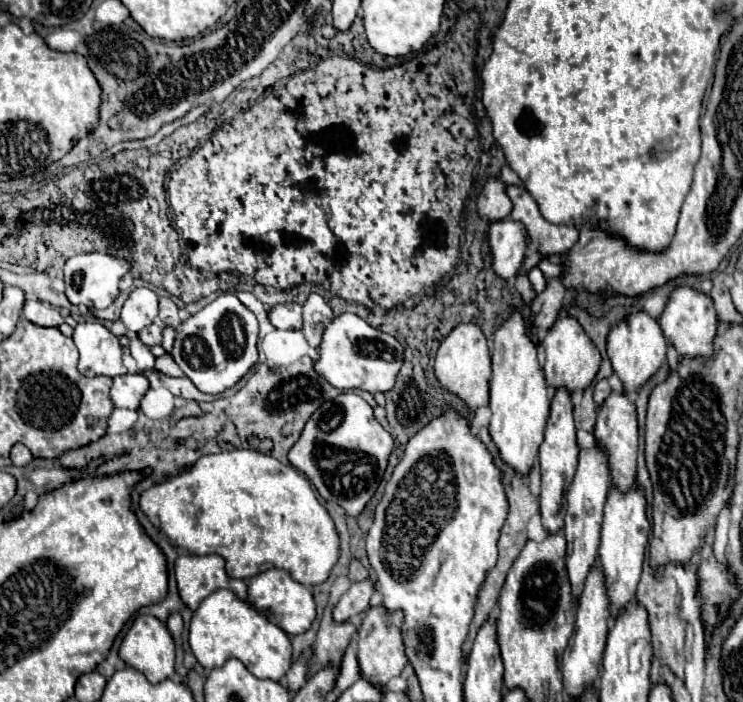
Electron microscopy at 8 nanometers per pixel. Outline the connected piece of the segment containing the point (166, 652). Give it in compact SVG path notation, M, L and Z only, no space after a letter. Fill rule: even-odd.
M139 615L127 635L121 641L119 647L119 657L133 669L141 671L147 681L151 683L161 683L163 679L169 679L175 673L175 643L171 633L167 631L165 623L161 623L153 615Z

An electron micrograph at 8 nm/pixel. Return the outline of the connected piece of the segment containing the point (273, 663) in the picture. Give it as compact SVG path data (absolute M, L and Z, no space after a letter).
M215 591L201 601L189 625L189 645L197 661L205 669L221 667L227 659L239 659L255 677L281 681L291 667L289 637L273 623L267 621L247 601L239 601L231 591Z

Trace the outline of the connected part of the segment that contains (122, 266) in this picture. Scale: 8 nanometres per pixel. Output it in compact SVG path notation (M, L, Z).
M87 253L75 255L65 263L65 295L73 305L85 305L89 309L105 309L119 295L119 281L129 271L129 263L125 259L117 259L103 253Z

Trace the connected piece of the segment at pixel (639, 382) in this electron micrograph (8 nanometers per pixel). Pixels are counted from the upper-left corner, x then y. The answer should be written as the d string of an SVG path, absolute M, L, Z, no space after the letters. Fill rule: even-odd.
M647 313L629 315L609 333L609 339L607 339L607 357L611 361L615 375L623 383L623 393L627 395L633 391L639 391L661 369L661 365L665 363L665 353L667 353L665 335L659 323Z

